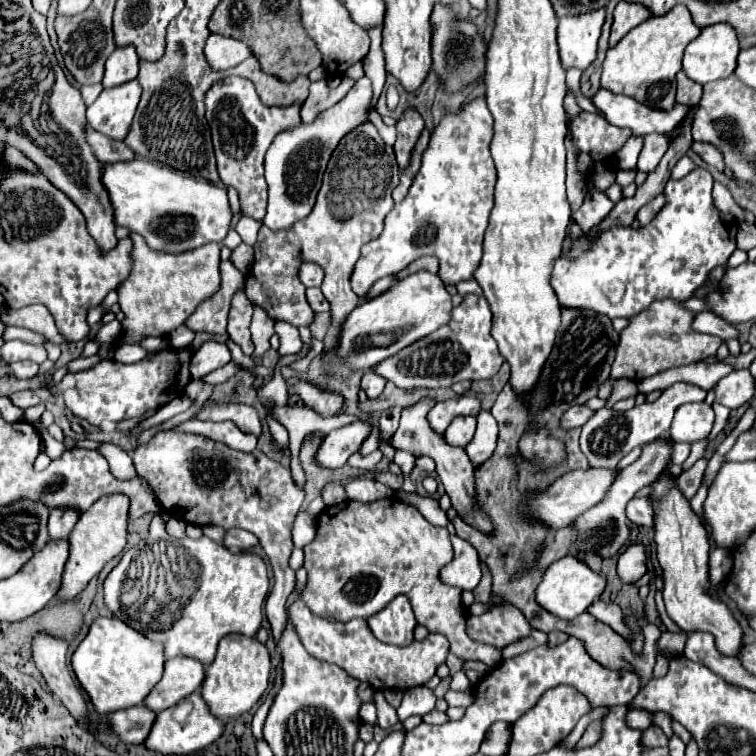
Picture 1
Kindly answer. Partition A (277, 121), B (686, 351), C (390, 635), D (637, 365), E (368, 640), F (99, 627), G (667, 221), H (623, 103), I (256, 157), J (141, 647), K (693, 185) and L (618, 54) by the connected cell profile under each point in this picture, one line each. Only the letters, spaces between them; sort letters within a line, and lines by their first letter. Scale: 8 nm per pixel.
A I
B D
C
E
F J
G K
H
L

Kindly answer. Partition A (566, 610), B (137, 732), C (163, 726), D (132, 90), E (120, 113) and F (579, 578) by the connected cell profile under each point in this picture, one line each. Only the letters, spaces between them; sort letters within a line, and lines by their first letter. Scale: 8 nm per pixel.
A F
B
C
D E

